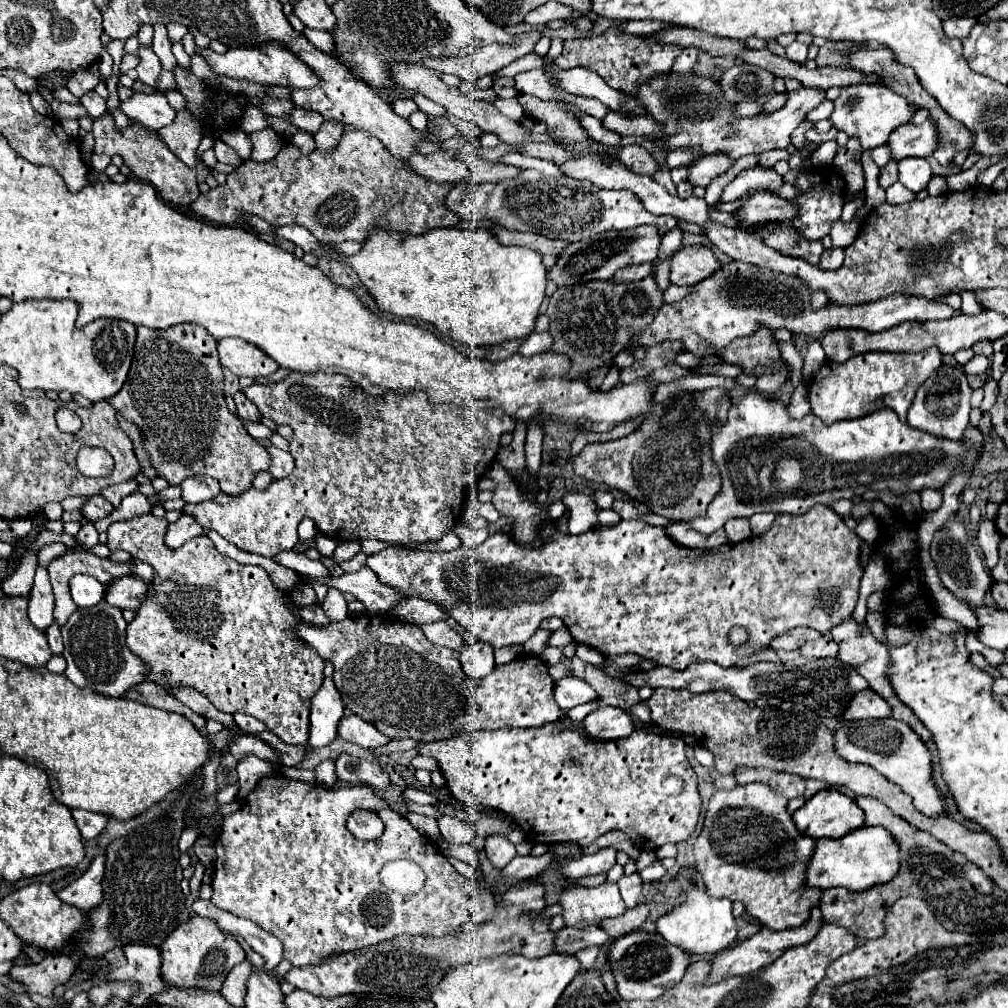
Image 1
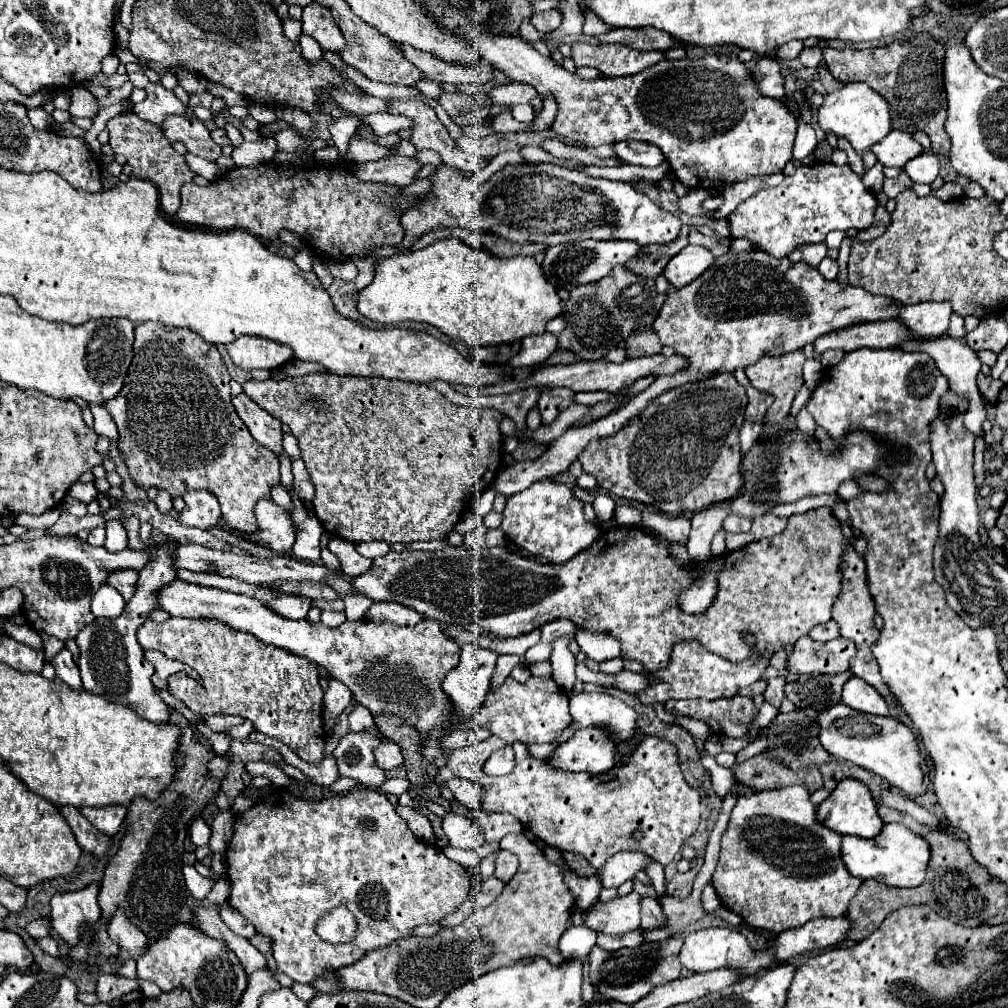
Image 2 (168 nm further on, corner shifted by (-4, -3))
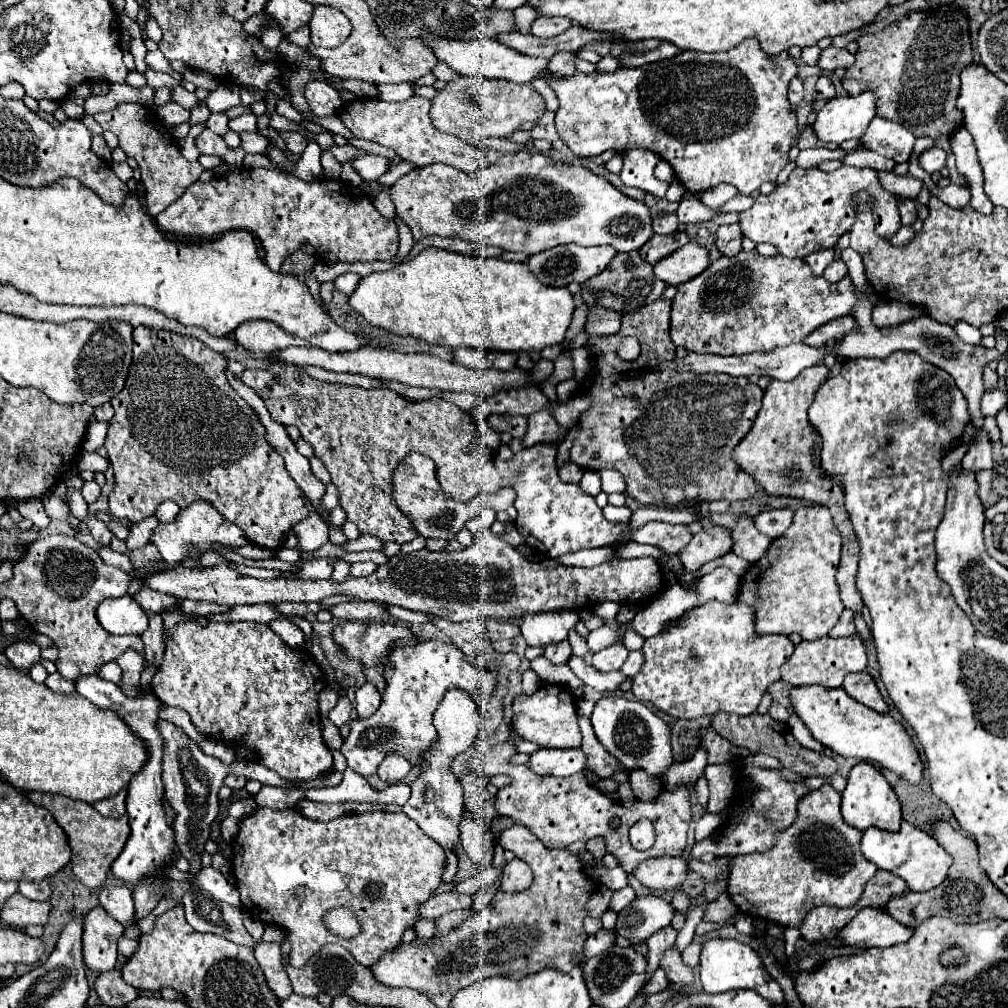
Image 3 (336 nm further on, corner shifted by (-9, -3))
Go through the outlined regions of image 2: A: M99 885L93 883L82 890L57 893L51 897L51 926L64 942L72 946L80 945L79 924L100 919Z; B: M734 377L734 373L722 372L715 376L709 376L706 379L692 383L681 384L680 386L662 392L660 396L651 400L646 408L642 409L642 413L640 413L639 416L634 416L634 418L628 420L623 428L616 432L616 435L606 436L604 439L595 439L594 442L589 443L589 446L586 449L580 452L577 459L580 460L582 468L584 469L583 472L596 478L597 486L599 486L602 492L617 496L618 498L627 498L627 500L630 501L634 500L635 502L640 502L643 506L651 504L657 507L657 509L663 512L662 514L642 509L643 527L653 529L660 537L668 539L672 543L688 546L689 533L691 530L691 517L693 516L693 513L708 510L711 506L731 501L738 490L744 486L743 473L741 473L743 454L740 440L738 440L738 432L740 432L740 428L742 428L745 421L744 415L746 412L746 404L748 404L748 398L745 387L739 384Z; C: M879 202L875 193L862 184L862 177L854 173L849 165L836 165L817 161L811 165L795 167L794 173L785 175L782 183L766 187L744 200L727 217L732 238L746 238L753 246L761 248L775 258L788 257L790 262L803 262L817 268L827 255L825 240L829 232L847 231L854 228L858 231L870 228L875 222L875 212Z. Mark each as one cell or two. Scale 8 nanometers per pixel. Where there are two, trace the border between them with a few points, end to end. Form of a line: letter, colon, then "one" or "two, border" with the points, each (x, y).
A: one
B: two, border (663, 513), (672, 515), (684, 512), (692, 513)
C: two, border (824, 243), (804, 243), (786, 256)

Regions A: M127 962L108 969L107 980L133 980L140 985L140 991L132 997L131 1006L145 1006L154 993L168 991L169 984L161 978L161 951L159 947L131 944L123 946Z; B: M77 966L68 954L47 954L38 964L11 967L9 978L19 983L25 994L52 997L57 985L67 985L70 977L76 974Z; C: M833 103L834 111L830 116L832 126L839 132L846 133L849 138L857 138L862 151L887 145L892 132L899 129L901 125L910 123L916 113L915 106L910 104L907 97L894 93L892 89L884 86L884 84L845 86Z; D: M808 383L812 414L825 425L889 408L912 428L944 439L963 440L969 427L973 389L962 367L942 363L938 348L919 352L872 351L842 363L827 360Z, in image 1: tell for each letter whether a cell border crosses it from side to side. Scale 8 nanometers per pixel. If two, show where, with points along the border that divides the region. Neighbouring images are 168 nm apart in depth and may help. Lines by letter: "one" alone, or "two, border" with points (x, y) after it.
A: one
B: one
C: one
D: two, border (942, 363), (915, 391), (913, 399), (907, 407), (907, 421)

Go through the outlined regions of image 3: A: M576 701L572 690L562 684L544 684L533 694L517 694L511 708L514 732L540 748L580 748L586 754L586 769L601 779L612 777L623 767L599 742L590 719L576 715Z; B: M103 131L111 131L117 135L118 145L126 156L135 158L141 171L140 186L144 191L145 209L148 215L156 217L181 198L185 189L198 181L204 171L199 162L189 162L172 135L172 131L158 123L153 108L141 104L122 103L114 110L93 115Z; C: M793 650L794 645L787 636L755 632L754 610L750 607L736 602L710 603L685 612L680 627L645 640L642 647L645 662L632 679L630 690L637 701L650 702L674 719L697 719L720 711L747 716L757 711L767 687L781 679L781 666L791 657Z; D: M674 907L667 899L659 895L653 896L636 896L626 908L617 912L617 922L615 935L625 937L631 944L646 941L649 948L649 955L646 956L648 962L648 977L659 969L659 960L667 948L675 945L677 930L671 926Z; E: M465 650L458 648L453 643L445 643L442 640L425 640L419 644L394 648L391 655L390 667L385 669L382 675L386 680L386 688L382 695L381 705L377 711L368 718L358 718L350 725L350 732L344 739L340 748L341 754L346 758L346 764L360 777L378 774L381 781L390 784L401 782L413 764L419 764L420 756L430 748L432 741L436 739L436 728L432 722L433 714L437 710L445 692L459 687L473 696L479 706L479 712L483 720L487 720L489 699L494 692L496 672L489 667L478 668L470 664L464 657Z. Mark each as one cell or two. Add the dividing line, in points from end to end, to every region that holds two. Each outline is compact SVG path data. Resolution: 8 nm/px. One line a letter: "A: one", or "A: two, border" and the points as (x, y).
A: two, border (578, 717), (577, 723), (581, 734), (579, 747)
B: one
C: one
D: two, border (669, 925), (658, 928), (645, 940)
E: two, border (412, 764), (403, 755), (391, 752), (380, 762), (376, 772)

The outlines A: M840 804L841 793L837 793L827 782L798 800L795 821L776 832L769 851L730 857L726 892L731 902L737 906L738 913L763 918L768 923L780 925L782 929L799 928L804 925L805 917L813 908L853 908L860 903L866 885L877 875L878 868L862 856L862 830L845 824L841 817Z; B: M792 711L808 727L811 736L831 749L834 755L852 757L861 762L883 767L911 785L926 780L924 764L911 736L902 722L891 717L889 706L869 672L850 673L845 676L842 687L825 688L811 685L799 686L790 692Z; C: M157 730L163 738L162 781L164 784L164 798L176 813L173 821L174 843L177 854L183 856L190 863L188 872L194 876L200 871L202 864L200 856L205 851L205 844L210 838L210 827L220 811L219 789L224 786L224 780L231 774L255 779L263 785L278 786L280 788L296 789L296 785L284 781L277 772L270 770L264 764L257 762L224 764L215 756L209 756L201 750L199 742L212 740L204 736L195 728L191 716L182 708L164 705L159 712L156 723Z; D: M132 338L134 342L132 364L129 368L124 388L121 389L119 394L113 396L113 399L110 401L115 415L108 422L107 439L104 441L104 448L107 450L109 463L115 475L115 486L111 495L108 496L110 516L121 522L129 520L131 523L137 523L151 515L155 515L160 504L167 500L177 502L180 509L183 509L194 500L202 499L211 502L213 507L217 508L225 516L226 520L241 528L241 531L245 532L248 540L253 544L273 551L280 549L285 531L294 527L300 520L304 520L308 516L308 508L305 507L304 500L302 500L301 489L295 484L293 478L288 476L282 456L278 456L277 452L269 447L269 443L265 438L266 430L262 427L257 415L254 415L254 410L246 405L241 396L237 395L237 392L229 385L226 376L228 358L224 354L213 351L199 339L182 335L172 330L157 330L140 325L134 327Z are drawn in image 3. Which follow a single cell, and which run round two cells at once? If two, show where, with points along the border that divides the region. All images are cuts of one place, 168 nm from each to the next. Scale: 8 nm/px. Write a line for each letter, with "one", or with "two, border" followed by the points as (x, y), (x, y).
A: one
B: two, border (842, 686), (855, 700), (880, 713), (887, 713)
C: two, border (159, 719), (163, 718), (175, 722), (197, 744)
D: one

